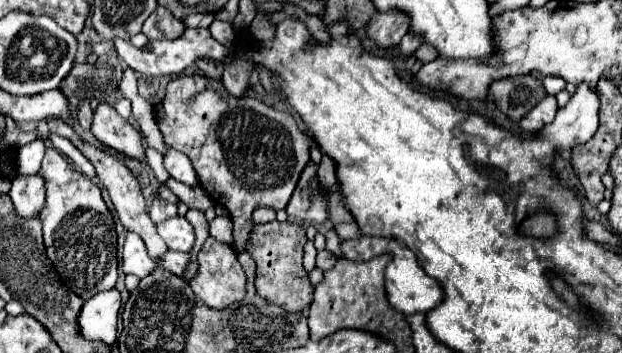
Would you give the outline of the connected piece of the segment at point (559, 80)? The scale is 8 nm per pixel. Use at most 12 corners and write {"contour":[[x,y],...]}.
{"contour":[[559,75],[543,77],[549,95],[563,91],[567,81]]}

